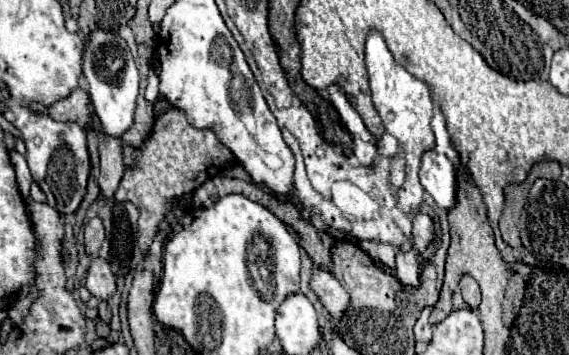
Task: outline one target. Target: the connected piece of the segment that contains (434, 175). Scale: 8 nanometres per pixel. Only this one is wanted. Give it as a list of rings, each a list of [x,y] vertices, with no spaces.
[[[429,149],[421,155],[421,185],[443,209],[455,205],[455,175],[455,165],[443,153]]]

